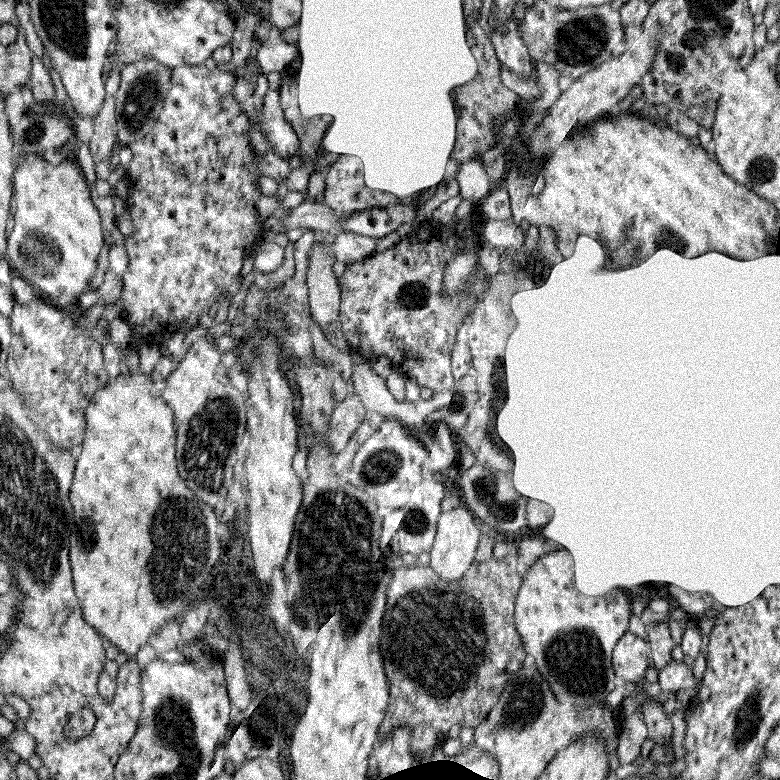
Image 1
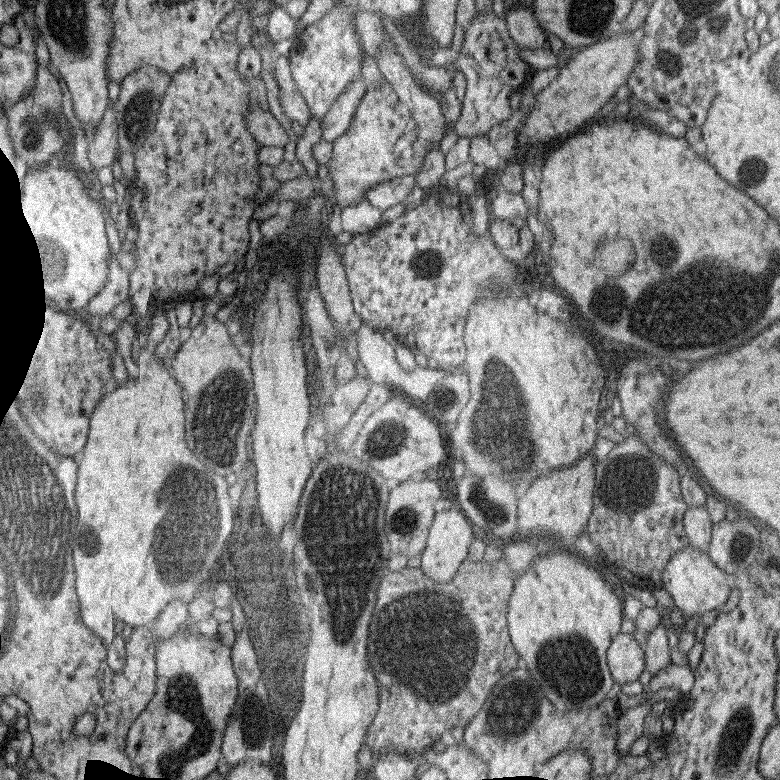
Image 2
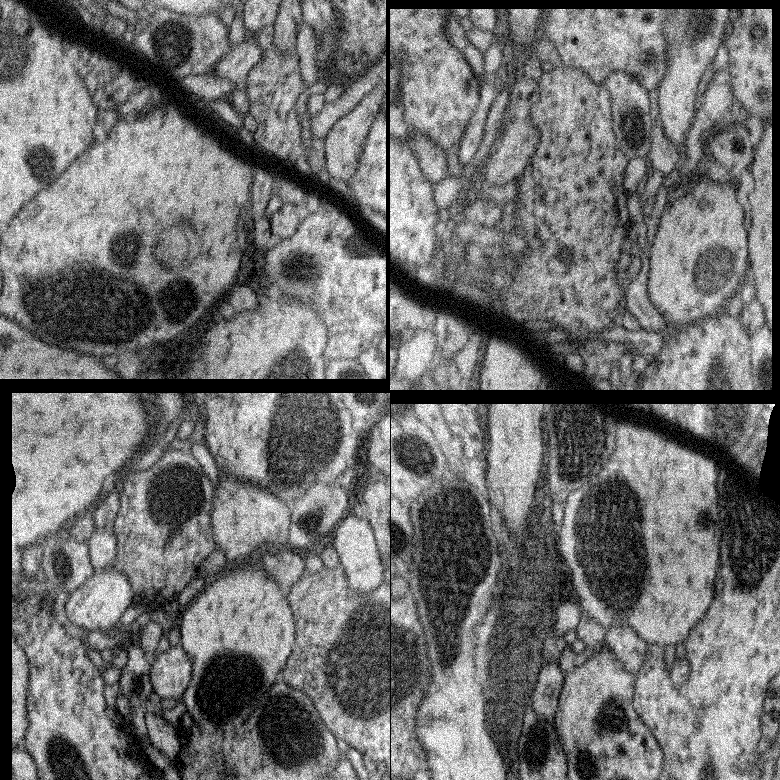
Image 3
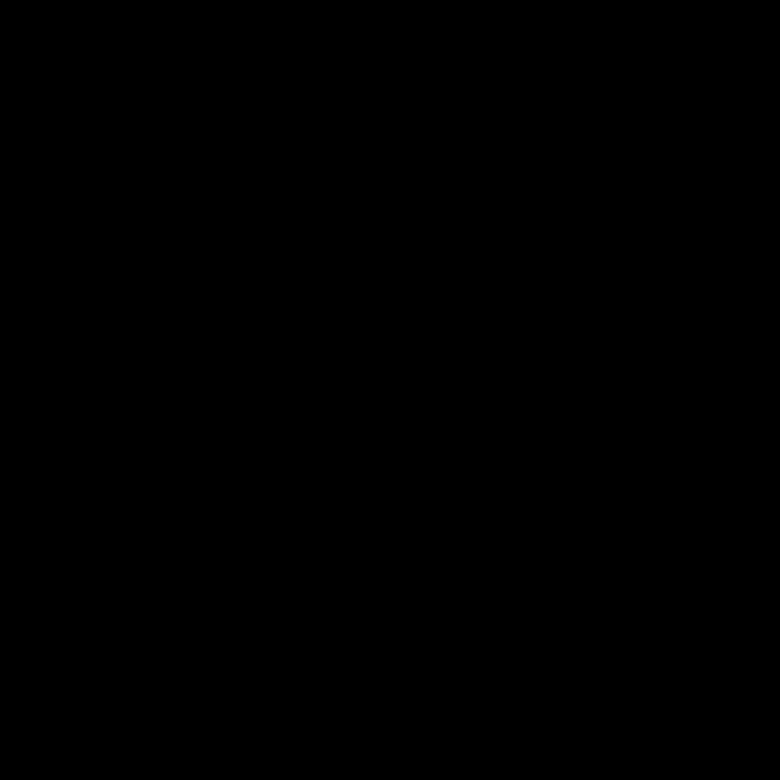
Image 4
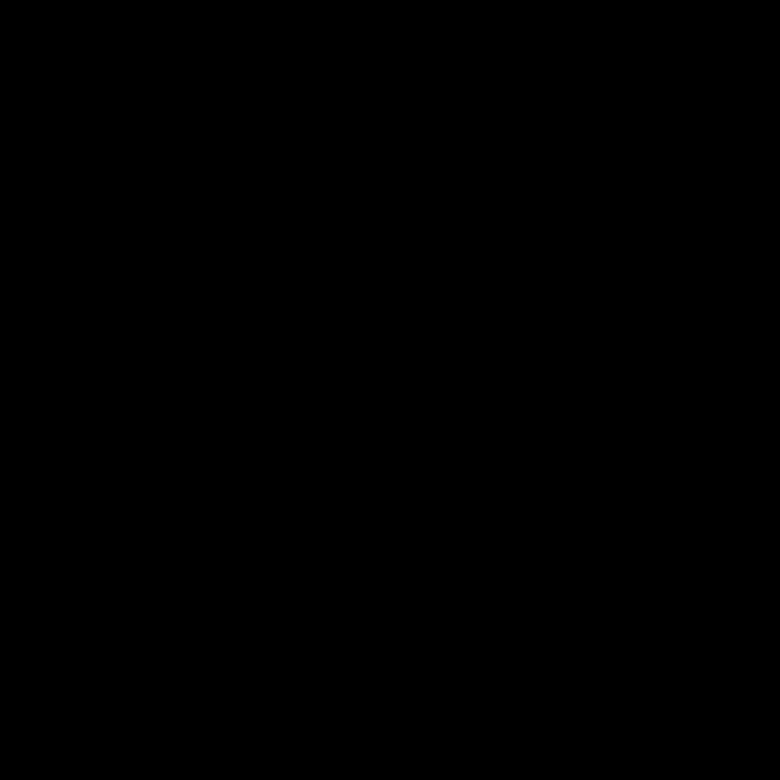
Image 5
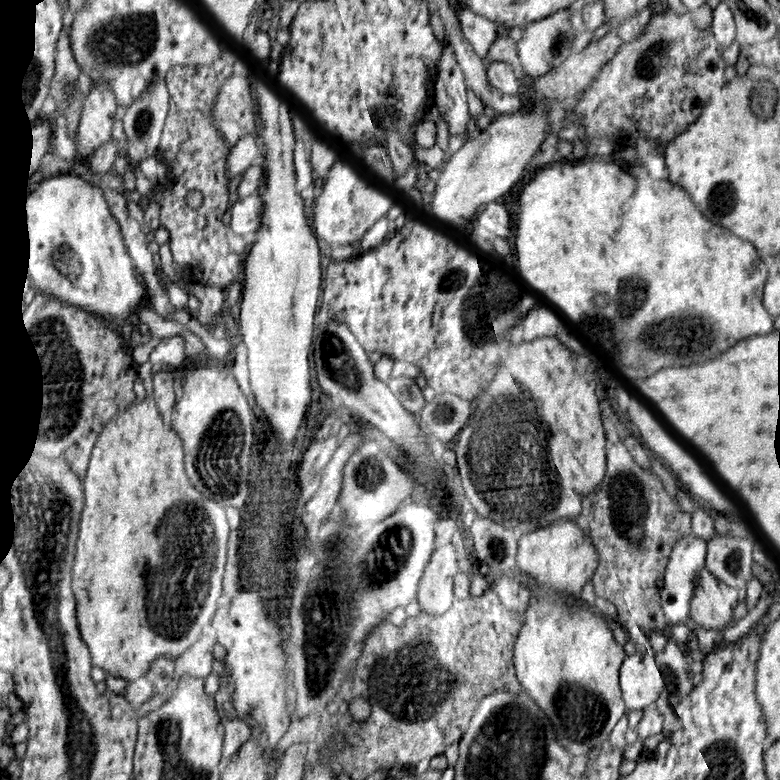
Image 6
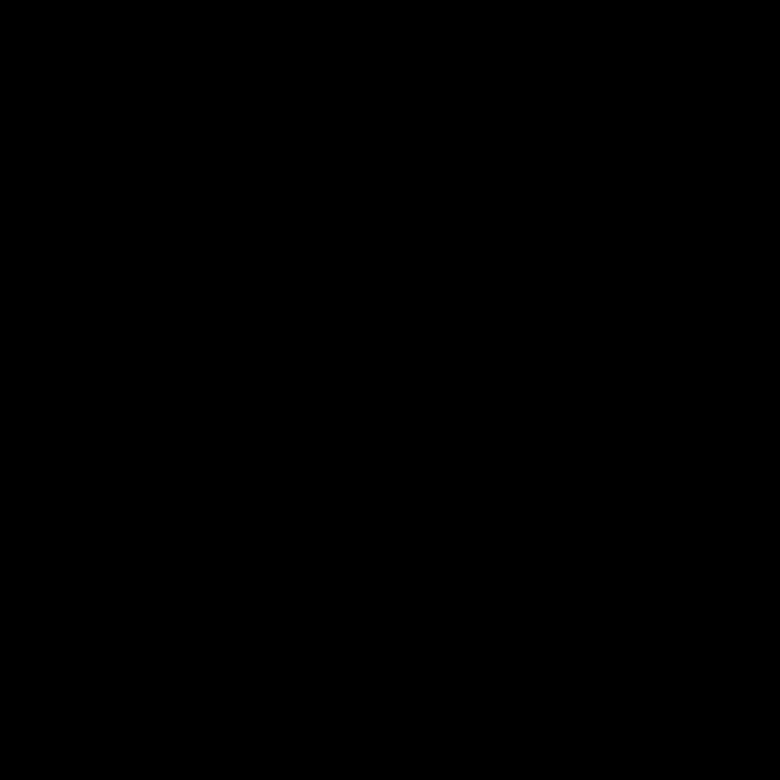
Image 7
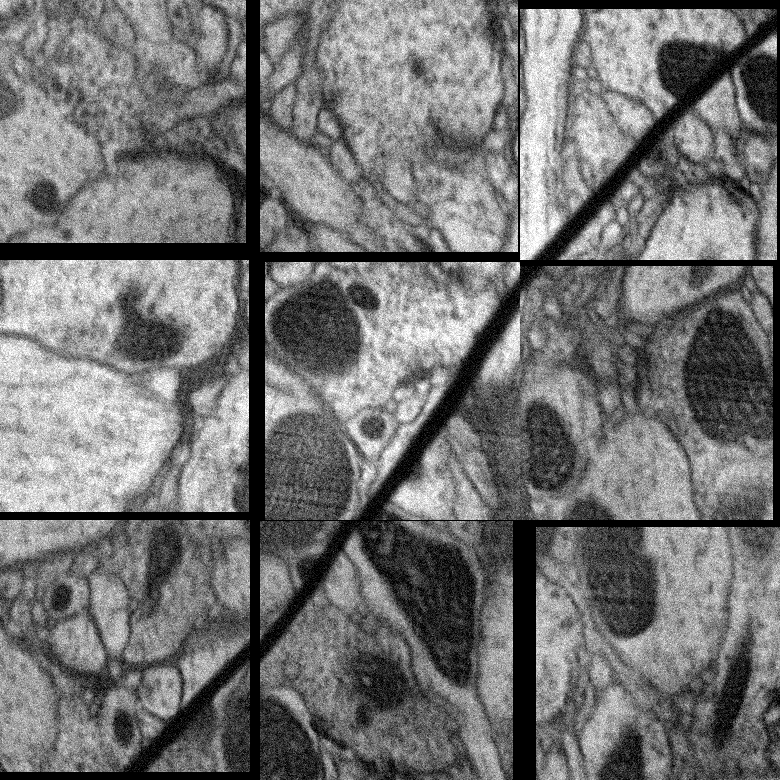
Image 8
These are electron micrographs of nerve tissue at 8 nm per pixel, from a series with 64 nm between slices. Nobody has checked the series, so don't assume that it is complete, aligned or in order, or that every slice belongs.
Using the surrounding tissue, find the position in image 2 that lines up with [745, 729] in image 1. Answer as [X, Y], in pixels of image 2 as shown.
[740, 727]

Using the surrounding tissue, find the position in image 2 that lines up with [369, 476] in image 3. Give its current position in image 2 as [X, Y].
[435, 475]

